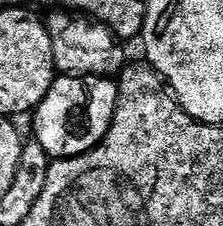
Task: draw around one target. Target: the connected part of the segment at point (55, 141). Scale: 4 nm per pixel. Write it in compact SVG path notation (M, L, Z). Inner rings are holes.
M57 76L35 109L32 137L43 144L50 159L74 158L94 150L113 123L117 107L117 82L109 76Z

